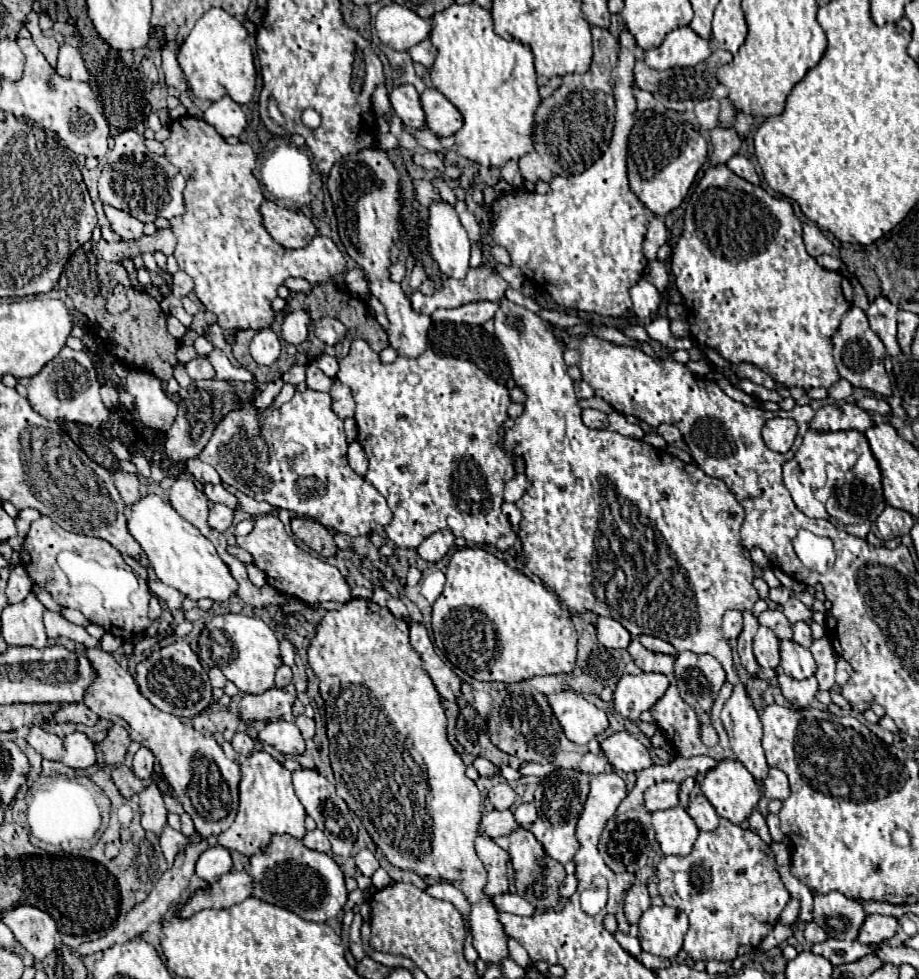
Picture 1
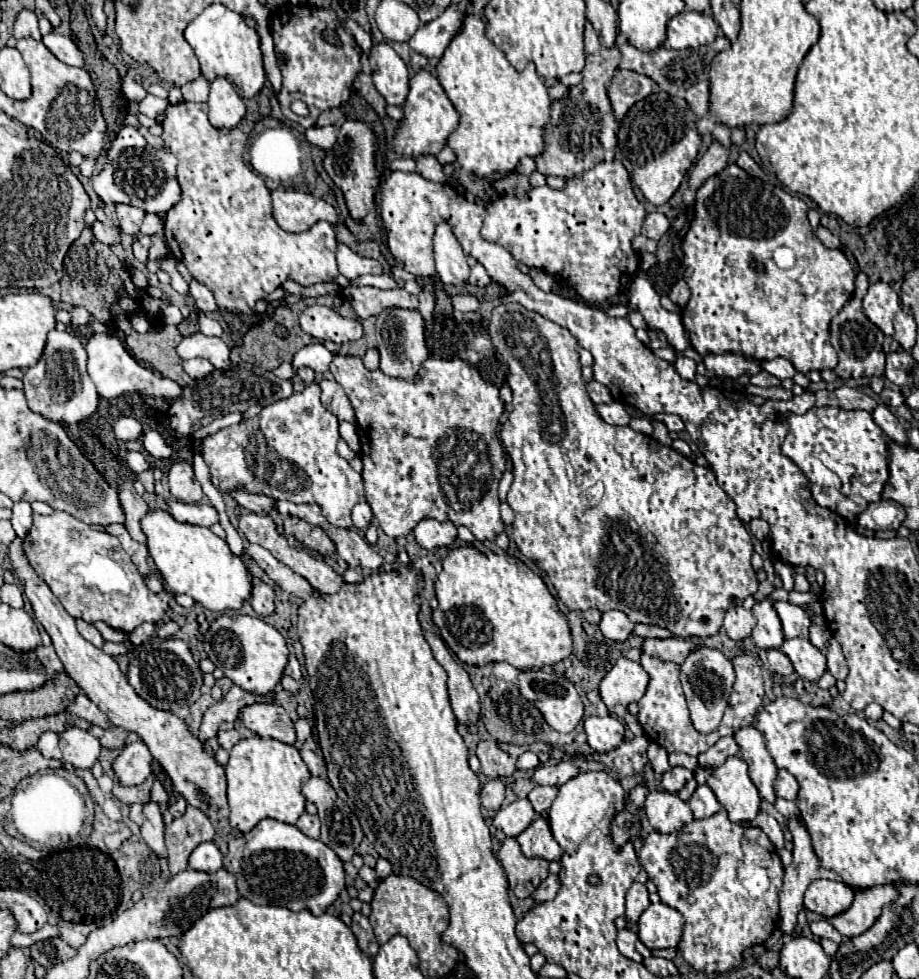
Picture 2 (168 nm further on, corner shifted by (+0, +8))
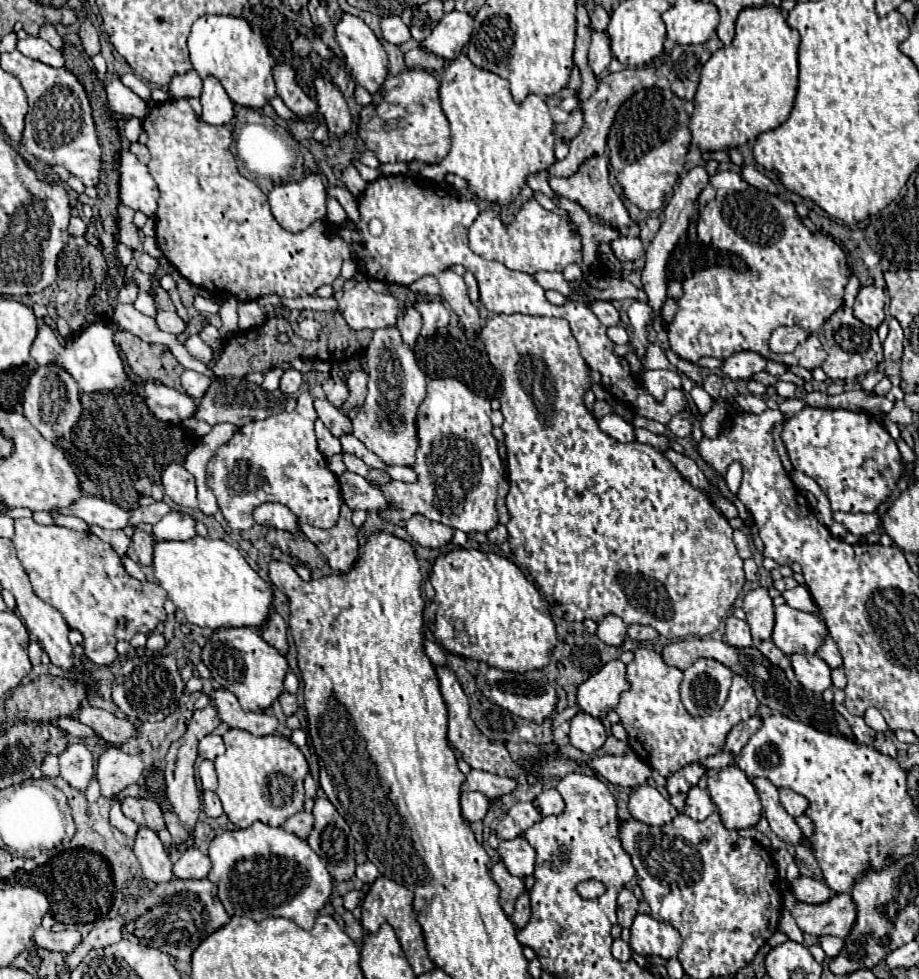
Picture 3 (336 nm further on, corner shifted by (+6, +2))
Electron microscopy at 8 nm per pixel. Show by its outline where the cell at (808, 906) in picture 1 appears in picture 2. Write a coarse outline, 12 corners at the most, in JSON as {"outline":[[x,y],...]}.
{"outline":[[893,885],[855,893],[847,911],[827,919],[807,911],[809,921],[825,919],[845,939],[875,923],[885,903],[895,901]]}

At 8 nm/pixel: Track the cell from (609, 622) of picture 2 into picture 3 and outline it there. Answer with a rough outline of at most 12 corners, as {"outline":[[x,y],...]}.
{"outline":[[607,615],[597,625],[597,637],[619,647],[627,625],[617,615]]}

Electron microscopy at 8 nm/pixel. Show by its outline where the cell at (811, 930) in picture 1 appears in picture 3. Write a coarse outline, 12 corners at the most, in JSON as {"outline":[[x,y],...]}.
{"outline":[[831,935],[821,937],[827,957],[837,957],[843,941]]}

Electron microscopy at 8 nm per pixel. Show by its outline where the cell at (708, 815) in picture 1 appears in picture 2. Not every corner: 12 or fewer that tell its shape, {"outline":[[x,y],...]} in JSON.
{"outline":[[699,785],[687,805],[695,819],[721,809],[709,785]]}

